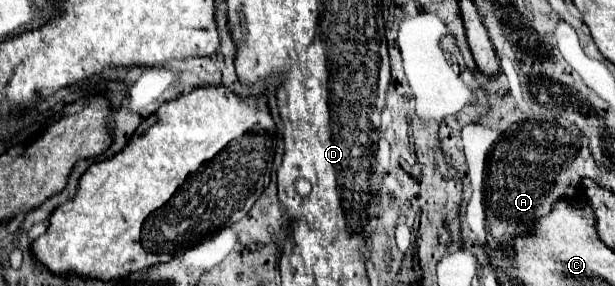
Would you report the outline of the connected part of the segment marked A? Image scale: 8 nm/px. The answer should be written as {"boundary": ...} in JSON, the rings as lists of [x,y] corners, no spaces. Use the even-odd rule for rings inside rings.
{"boundary":[[[537,115],[513,117],[501,137],[491,145],[485,161],[483,203],[487,227],[497,249],[509,255],[511,239],[531,235],[533,223],[551,213],[559,199],[573,199],[573,191],[583,187],[583,179],[599,183],[599,173],[595,159],[591,157],[587,137],[571,121],[563,117],[545,119]],[[537,163],[539,171],[533,171]]]}

